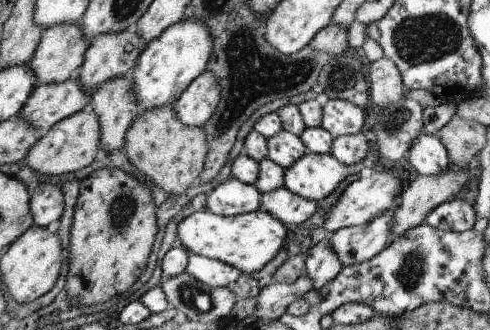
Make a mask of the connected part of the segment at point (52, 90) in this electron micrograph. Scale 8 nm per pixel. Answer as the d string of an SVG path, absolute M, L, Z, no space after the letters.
M73 75L59 84L35 85L17 115L41 138L55 123L86 105L89 105L89 96L82 93Z

